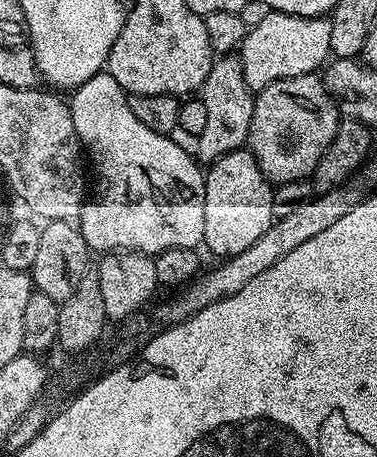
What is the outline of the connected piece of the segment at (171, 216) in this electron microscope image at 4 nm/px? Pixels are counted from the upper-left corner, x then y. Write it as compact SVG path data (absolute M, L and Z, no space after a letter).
M103 70L85 81L84 84L78 86L71 95L72 100L69 101L70 111L72 112L72 122L76 127L78 139L82 142L86 149L89 161L90 158L101 176L106 178L106 193L102 196L87 201L82 208L82 212L78 217L78 227L84 236L85 242L90 246L91 251L103 254L109 252L117 252L119 250L134 250L138 253L156 256L168 248L190 248L197 249L203 243L204 236L204 196L206 195L205 173L201 165L195 160L191 154L184 152L182 148L169 135L153 132L150 128L145 127L140 119L132 112L129 95L125 90L117 84L116 78L109 71Z

